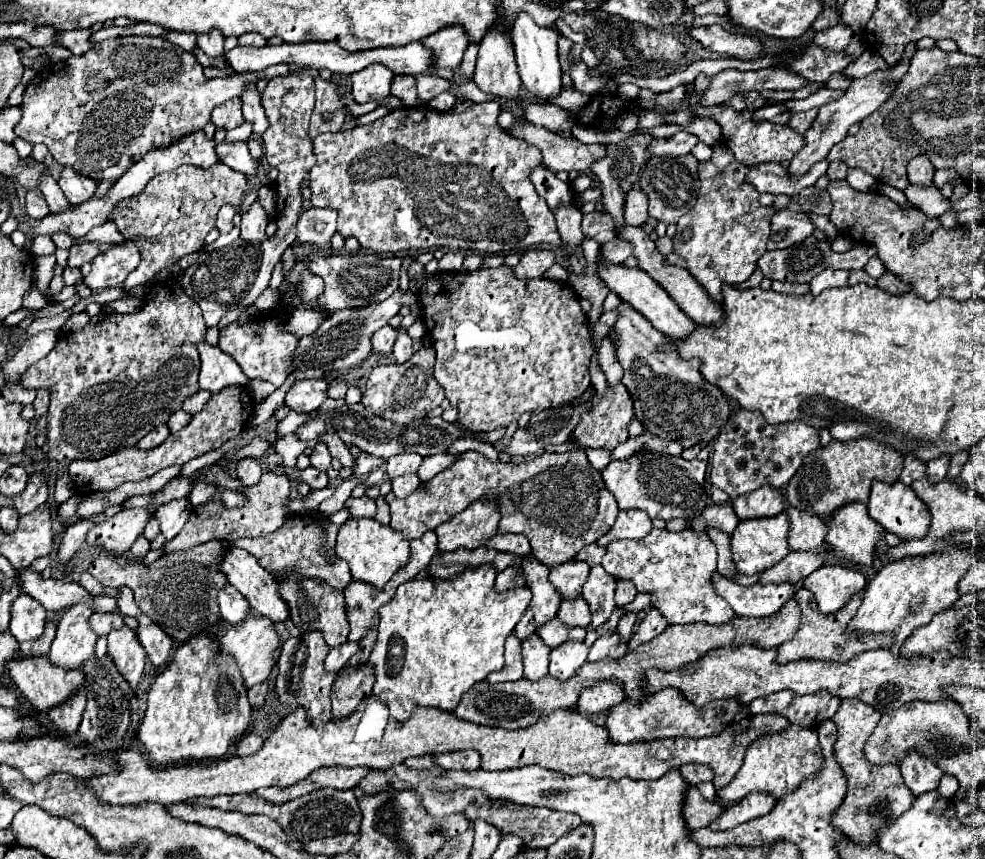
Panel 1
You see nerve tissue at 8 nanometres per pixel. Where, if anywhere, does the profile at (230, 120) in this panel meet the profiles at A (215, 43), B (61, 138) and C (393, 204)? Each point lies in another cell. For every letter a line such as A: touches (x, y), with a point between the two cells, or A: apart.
A: apart
B: touches (221, 104)
C: apart

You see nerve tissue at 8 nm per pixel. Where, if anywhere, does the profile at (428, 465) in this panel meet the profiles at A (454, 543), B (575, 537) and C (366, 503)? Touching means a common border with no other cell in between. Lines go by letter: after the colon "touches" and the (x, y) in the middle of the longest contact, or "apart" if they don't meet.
A: apart
B: touches (442, 471)
C: apart

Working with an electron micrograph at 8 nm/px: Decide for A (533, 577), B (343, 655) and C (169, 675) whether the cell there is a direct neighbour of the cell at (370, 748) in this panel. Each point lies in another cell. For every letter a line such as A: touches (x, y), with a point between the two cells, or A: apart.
A: apart
B: apart
C: touches (180, 764)

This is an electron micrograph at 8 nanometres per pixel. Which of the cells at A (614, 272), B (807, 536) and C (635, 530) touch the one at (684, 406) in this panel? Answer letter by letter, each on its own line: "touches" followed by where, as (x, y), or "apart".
A: touches (647, 319)
B: apart
C: apart

